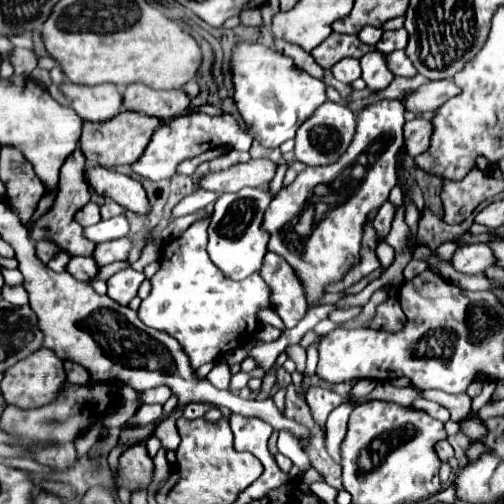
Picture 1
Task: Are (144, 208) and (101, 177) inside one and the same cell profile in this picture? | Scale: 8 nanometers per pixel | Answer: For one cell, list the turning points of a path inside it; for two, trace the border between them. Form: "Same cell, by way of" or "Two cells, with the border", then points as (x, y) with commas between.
Same cell, by way of (125, 184)

